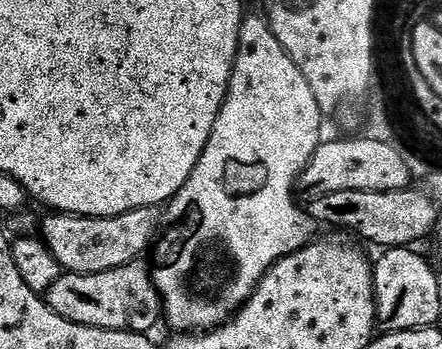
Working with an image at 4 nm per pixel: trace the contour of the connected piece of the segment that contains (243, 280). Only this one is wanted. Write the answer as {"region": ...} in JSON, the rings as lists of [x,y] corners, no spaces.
{"region":[[[258,16],[258,18],[243,17],[240,40],[238,41],[238,58],[234,62],[234,71],[230,77],[230,91],[226,93],[222,111],[212,128],[212,136],[205,148],[202,149],[202,155],[196,168],[192,168],[192,176],[188,176],[184,188],[180,188],[180,192],[176,192],[176,196],[171,198],[165,207],[167,210],[166,214],[164,210],[164,225],[157,235],[156,245],[152,250],[154,262],[158,265],[152,270],[154,288],[158,291],[158,297],[162,303],[164,322],[167,322],[174,332],[217,330],[219,326],[223,326],[238,313],[239,308],[253,296],[254,289],[258,287],[263,276],[280,259],[288,257],[289,254],[295,254],[300,248],[315,241],[316,223],[303,207],[302,210],[298,207],[299,199],[296,197],[296,187],[300,168],[308,164],[308,160],[316,152],[319,141],[323,137],[322,121],[324,121],[322,109],[320,104],[316,104],[316,96],[312,96],[312,88],[308,88],[308,80],[304,80],[304,72],[300,72],[300,68],[296,68],[296,64],[290,59],[288,52],[284,52],[280,40],[276,40],[276,36],[272,32],[270,23],[262,16]]]}

